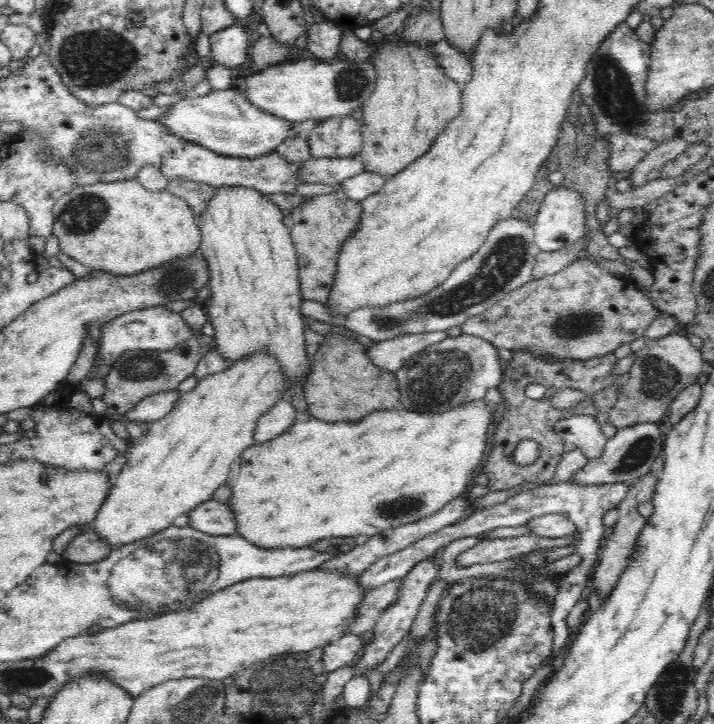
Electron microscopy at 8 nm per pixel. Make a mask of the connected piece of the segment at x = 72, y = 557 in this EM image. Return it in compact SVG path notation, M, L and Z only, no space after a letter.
M90 528L68 544L68 550L62 554L62 560L88 564L108 558L112 551L112 547L104 543Z

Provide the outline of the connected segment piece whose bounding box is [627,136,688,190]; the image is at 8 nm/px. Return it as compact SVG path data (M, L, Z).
M680 136L672 138L670 141L660 144L660 147L654 148L637 164L627 175L631 182L631 190L640 188L660 176L660 169L669 160L674 160L676 156L681 155L688 148L686 139L680 139Z

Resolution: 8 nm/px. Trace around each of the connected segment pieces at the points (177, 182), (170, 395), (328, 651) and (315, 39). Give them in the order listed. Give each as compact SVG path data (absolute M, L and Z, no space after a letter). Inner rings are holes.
M179 178L170 180L166 189L174 196L183 198L188 203L197 223L200 222L200 214L208 208L210 200L218 192L218 188L215 186L203 182L194 182L193 180L180 180Z
M178 391L156 392L138 401L123 416L123 424L128 422L154 422L164 418L174 408L176 401L180 398Z
M346 633L327 644L323 648L323 661L328 674L358 659L364 651L365 645L366 642L362 640L360 635L354 633Z
M330 21L307 26L306 54L326 63L340 60L342 32L342 29Z

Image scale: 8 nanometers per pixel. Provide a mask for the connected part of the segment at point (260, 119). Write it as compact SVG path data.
M215 89L204 96L191 95L182 98L171 105L164 118L158 121L169 129L169 132L180 138L188 140L193 144L200 144L203 148L208 148L218 154L236 158L258 158L262 154L274 152L280 144L296 136L293 132L294 123L286 119L274 116L264 110L254 106L244 94L236 92L234 89Z

